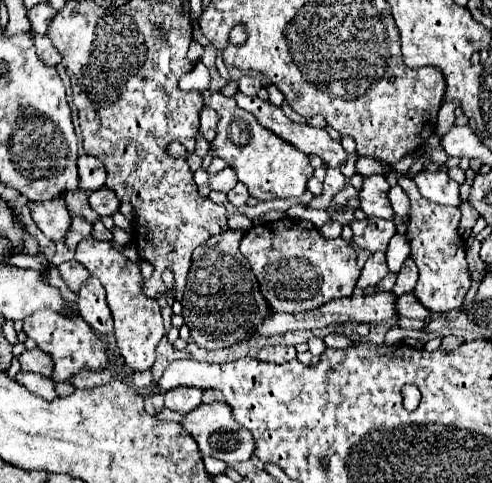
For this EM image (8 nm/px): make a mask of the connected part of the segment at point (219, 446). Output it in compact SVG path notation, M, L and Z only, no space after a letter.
M202 403L198 409L194 409L194 413L184 417L182 425L196 439L202 455L210 455L210 457L216 457L216 459L232 465L232 463L240 463L240 461L248 461L254 453L252 433L234 421L230 405L226 405L226 403L212 403L212 405Z

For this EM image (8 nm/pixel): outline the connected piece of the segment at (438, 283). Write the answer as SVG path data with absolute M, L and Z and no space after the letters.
M386 169L386 175L388 173L394 173L398 177L398 185L402 185L404 193L410 199L406 239L408 239L410 249L412 249L410 257L414 259L418 273L420 273L412 293L432 313L448 313L452 309L460 309L464 303L464 297L470 289L470 283L472 283L472 277L468 273L464 243L458 235L460 209L436 205L418 193L418 187L412 179L406 179L404 175L396 173L394 169Z

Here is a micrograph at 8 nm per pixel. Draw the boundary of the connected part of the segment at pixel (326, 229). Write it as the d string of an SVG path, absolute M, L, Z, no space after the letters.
M330 219L328 223L324 223L324 225L320 227L320 235L328 237L328 239L340 237L340 231L342 231L342 225L340 225L336 219Z

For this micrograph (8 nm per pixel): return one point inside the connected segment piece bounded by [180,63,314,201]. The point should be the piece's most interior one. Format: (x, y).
(269, 167)

